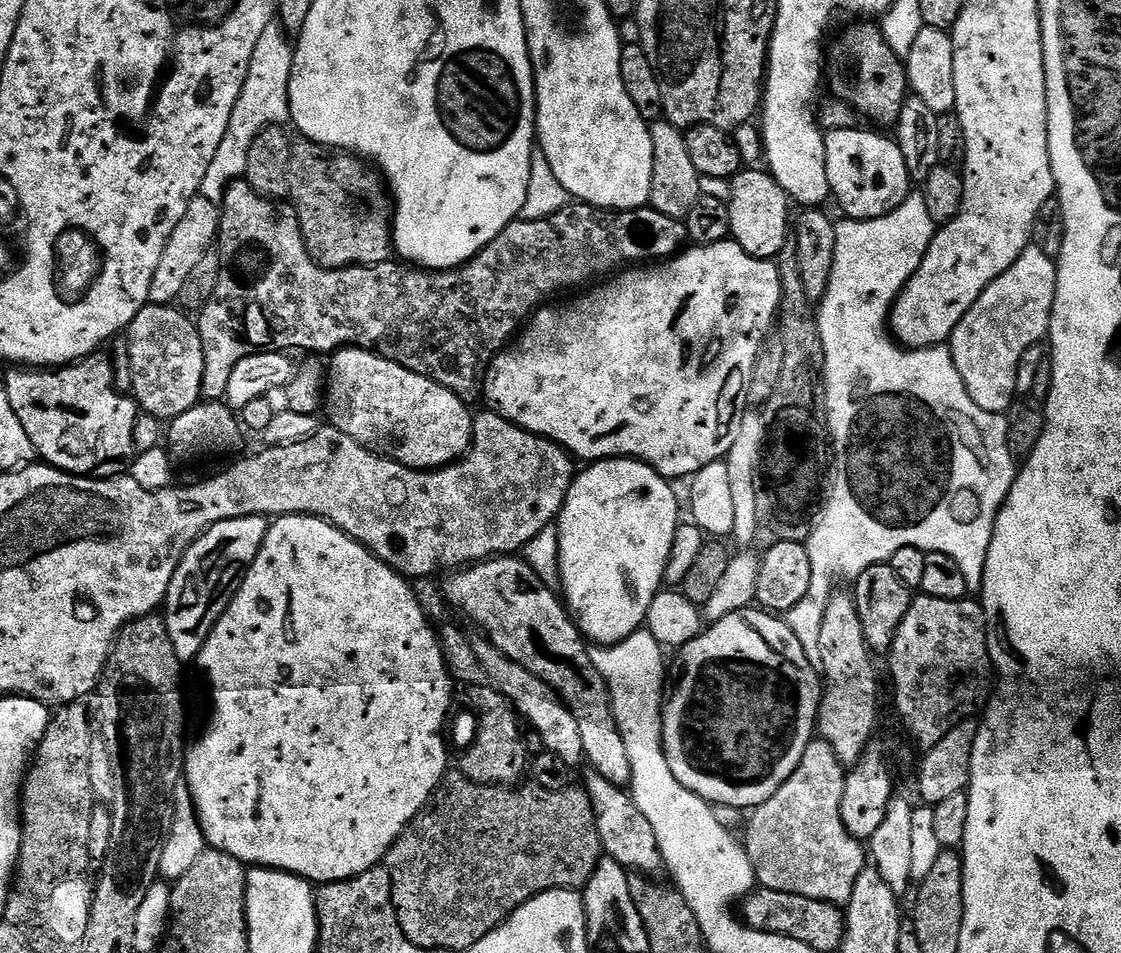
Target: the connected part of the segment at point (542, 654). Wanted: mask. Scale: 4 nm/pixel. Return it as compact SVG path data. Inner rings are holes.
M516 554L507 556L494 556L491 560L481 560L480 563L471 566L465 566L459 570L453 571L452 576L444 584L444 596L465 616L468 620L477 620L484 627L483 635L489 640L496 649L502 654L506 654L506 658L510 658L514 662L518 662L522 666L526 666L526 670L530 670L530 674L534 674L538 678L542 678L542 682L550 685L556 691L564 705L570 710L570 714L574 714L574 722L578 722L578 730L582 733L582 746L584 747L584 760L589 764L591 771L602 774L602 778L606 778L606 782L614 782L621 786L631 785L632 771L630 770L630 757L626 755L626 742L622 742L622 736L616 725L616 715L612 713L612 699L608 697L608 687L606 682L598 670L594 666L590 655L589 645L586 643L586 638L582 635L579 628L576 626L576 621L572 619L563 599L550 587L546 586L546 582L542 582L542 578L538 578L538 574L534 574L534 570Z

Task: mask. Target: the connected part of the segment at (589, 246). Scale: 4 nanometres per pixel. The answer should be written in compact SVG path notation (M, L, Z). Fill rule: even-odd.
M247 179L235 180L226 190L224 202L220 205L220 235L218 237L218 251L220 253L220 273L218 274L218 290L214 290L214 298L198 313L198 327L202 338L202 350L204 351L204 377L202 378L202 397L208 402L220 402L228 395L230 386L230 374L238 362L242 362L248 356L254 356L257 352L283 352L288 348L301 348L304 354L331 354L341 348L367 348L370 352L376 352L379 356L385 356L398 366L410 370L414 374L422 374L442 386L446 386L458 398L465 402L481 399L484 396L484 383L488 377L488 368L492 365L492 359L499 352L509 347L510 341L517 335L521 327L520 320L527 321L535 313L536 309L547 305L551 296L564 292L567 288L580 288L591 285L625 266L636 266L641 262L663 262L676 255L689 243L688 226L685 221L675 220L651 206L642 208L625 208L613 210L610 208L596 208L593 204L583 202L570 202L558 214L541 220L526 220L517 218L511 220L490 242L477 254L473 260L467 260L458 268L447 270L425 270L419 266L413 266L407 262L389 262L386 264L369 264L357 266L347 270L339 268L324 268L316 264L314 258L306 250L304 235L298 222L298 214L291 203L280 198L263 196L254 190L254 186L248 184Z

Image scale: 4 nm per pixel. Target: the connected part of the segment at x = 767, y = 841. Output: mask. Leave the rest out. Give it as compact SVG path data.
M819 738L813 739L802 754L802 762L786 778L782 787L766 802L751 809L746 820L746 831L742 843L756 871L756 883L770 890L782 890L782 894L802 894L802 898L824 900L827 904L847 905L854 894L858 874L866 866L866 848L861 841L846 830L842 822L842 790L846 775L845 765L834 754L831 744Z

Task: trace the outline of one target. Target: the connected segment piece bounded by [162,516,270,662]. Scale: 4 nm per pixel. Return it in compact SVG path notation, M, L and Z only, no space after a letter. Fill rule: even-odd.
M267 516L234 518L211 524L184 551L184 557L170 582L168 598L162 608L170 642L174 642L174 654L178 654L180 661L195 661L199 657L202 646L238 594L245 574L258 558L260 547L269 530L270 520Z

